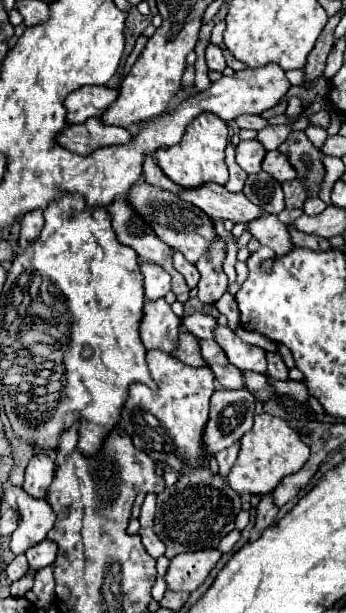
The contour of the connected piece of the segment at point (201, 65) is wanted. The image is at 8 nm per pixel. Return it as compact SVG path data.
M200 39L200 41L197 41L194 49L196 53L194 87L198 91L204 91L212 84L208 77L209 69L205 61L205 49L208 43L210 43L208 39Z

